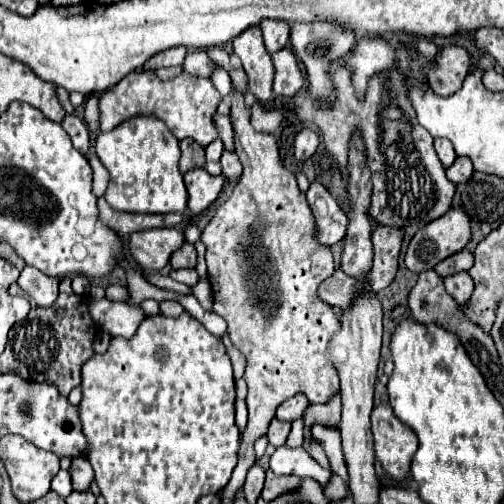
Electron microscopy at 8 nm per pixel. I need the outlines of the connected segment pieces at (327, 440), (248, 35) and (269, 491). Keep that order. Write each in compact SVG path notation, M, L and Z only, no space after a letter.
M315 424L311 428L311 434L321 440L323 448L325 448L325 454L331 462L331 470L335 474L339 474L343 478L345 484L349 484L349 472L347 472L347 462L345 462L345 456L343 456L343 448L341 448L341 436L339 436L339 430L327 430L325 426L321 424Z
M251 26L241 36L233 40L233 50L239 56L247 78L249 90L259 102L267 102L271 98L271 84L273 84L273 62L269 52L263 46L263 36L259 26Z
M267 470L267 480L265 480L265 488L261 496L265 502L269 502L271 498L281 496L281 492L293 490L297 484L299 484L297 476L275 476L271 470Z

